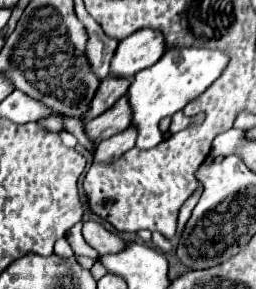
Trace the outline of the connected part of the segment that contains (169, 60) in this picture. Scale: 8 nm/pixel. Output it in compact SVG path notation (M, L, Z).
M173 47L167 51L153 67L139 71L129 87L129 103L133 109L133 123L139 129L137 147L151 149L163 140L158 127L163 117L171 117L181 111L189 101L197 99L227 67L229 53L221 49L201 49L201 47Z

